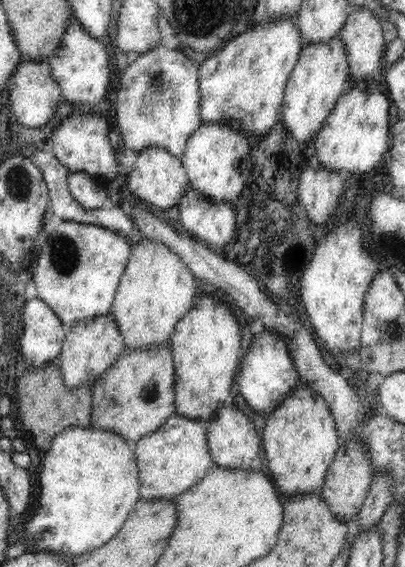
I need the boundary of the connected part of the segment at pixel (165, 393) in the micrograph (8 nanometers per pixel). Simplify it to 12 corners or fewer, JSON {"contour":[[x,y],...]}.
{"contour":[[171,344],[124,350],[89,428],[130,443],[175,414]]}

